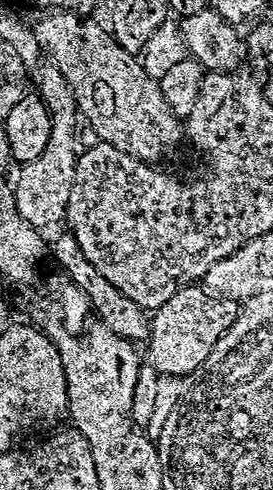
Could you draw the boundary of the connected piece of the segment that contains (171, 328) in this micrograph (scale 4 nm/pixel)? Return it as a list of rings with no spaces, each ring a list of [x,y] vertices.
[[[190,294],[174,296],[164,307],[157,309],[149,321],[148,360],[162,378],[192,375],[213,354],[218,339],[236,324],[235,317],[233,320],[230,316],[222,316],[213,299],[197,300],[186,295]]]

